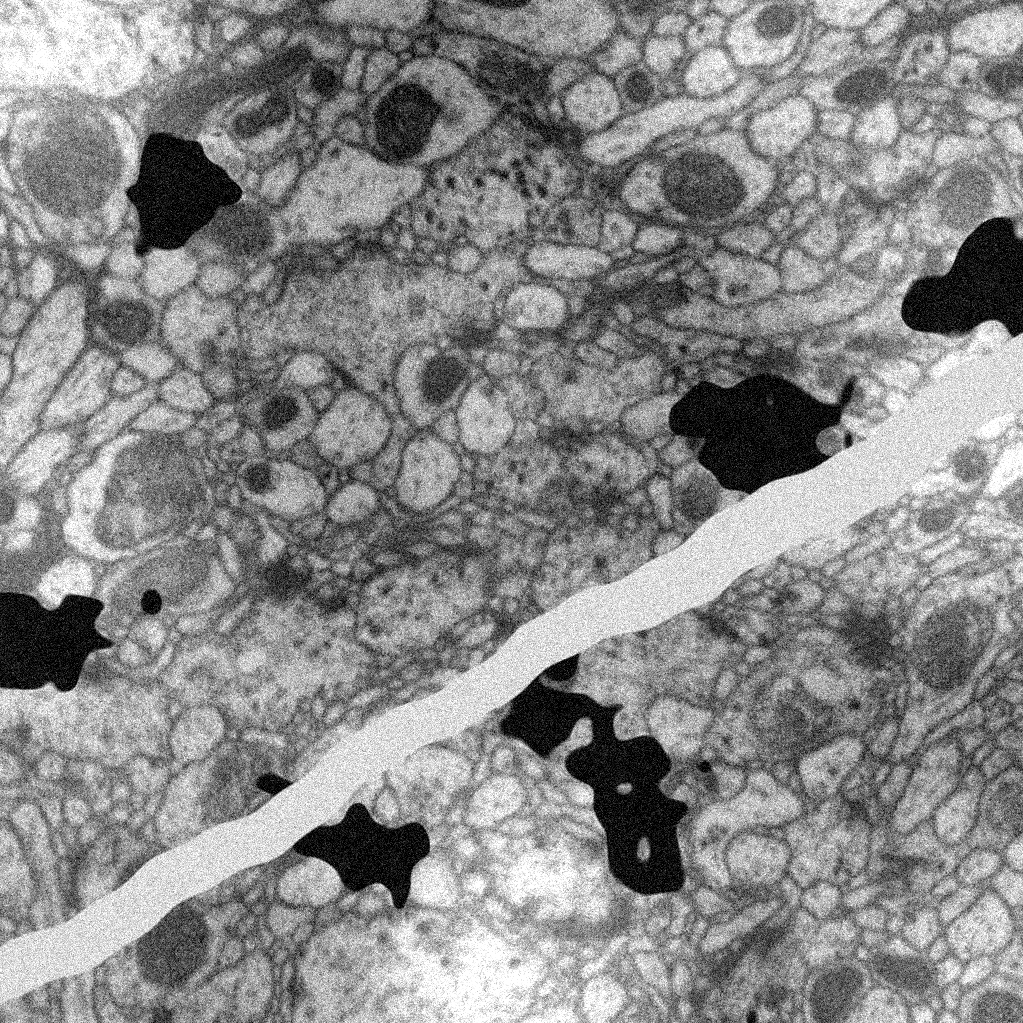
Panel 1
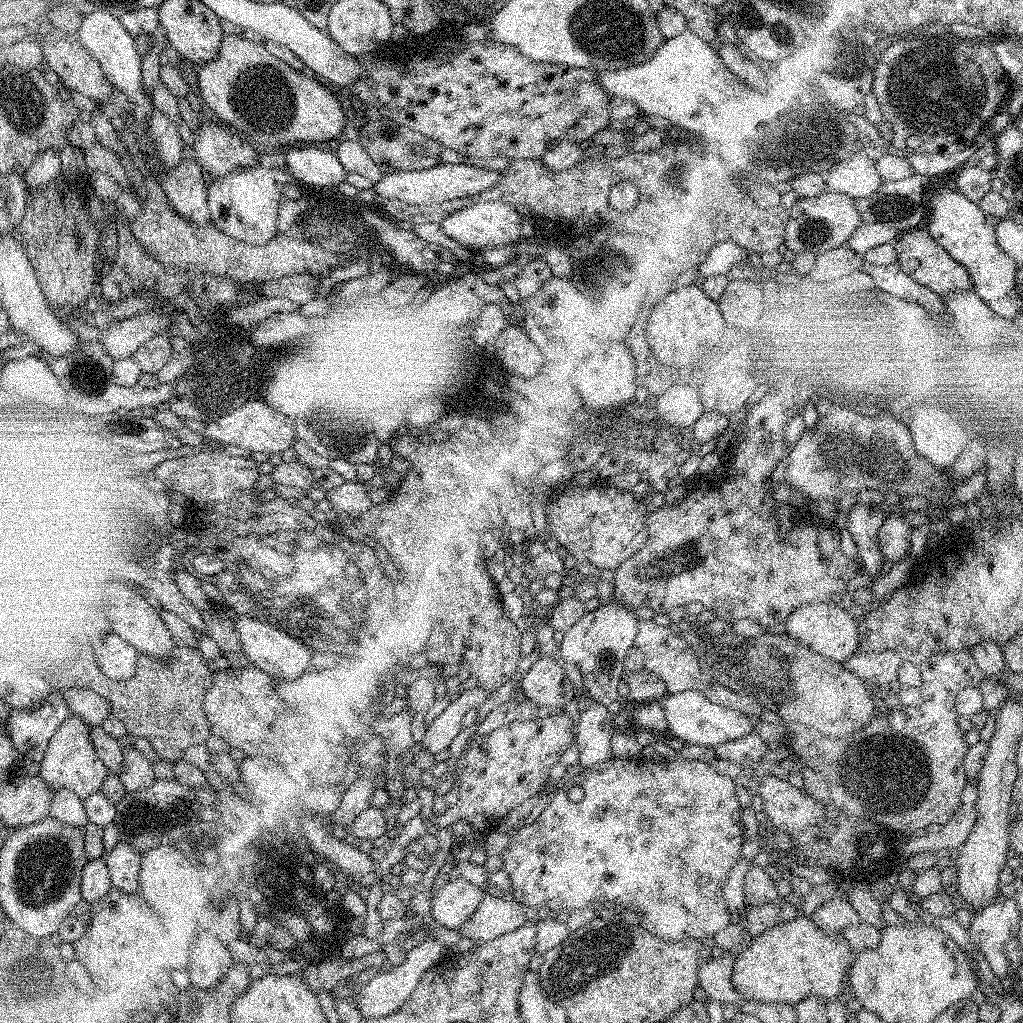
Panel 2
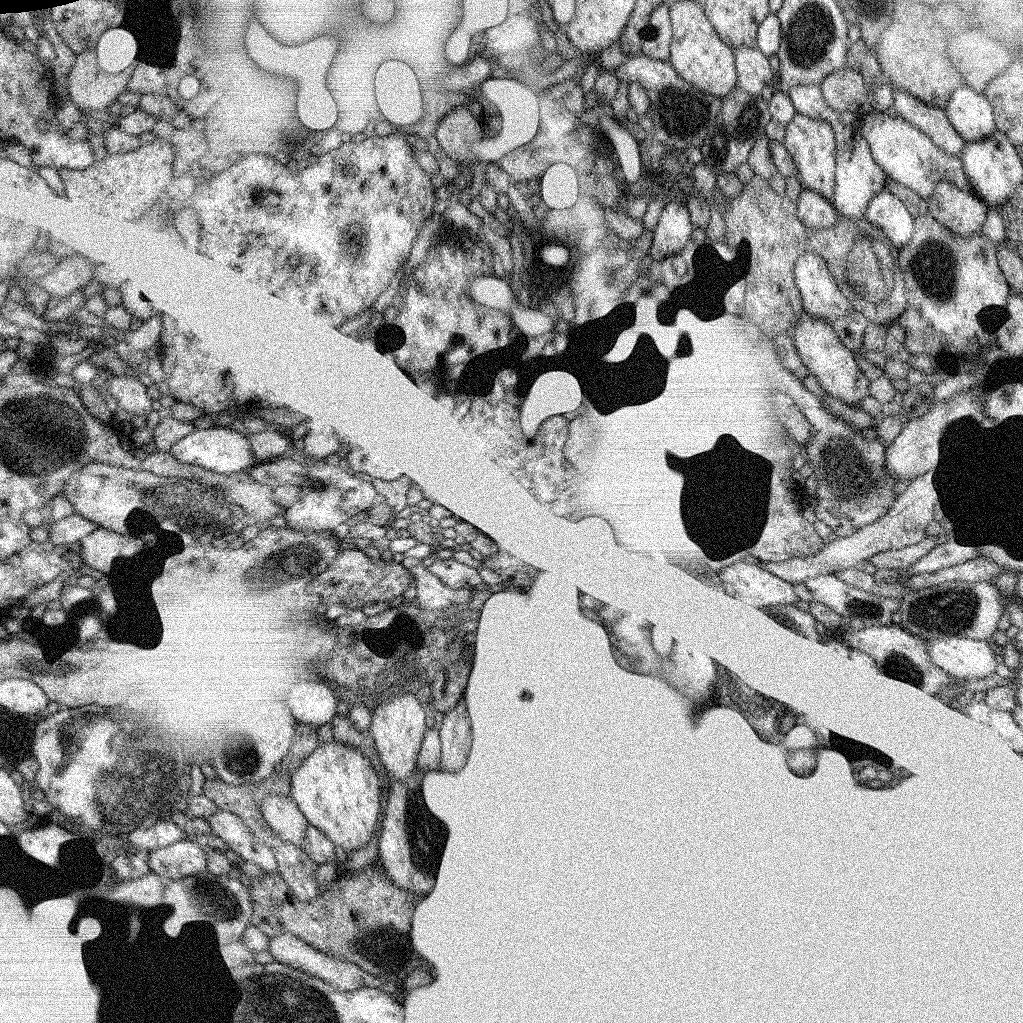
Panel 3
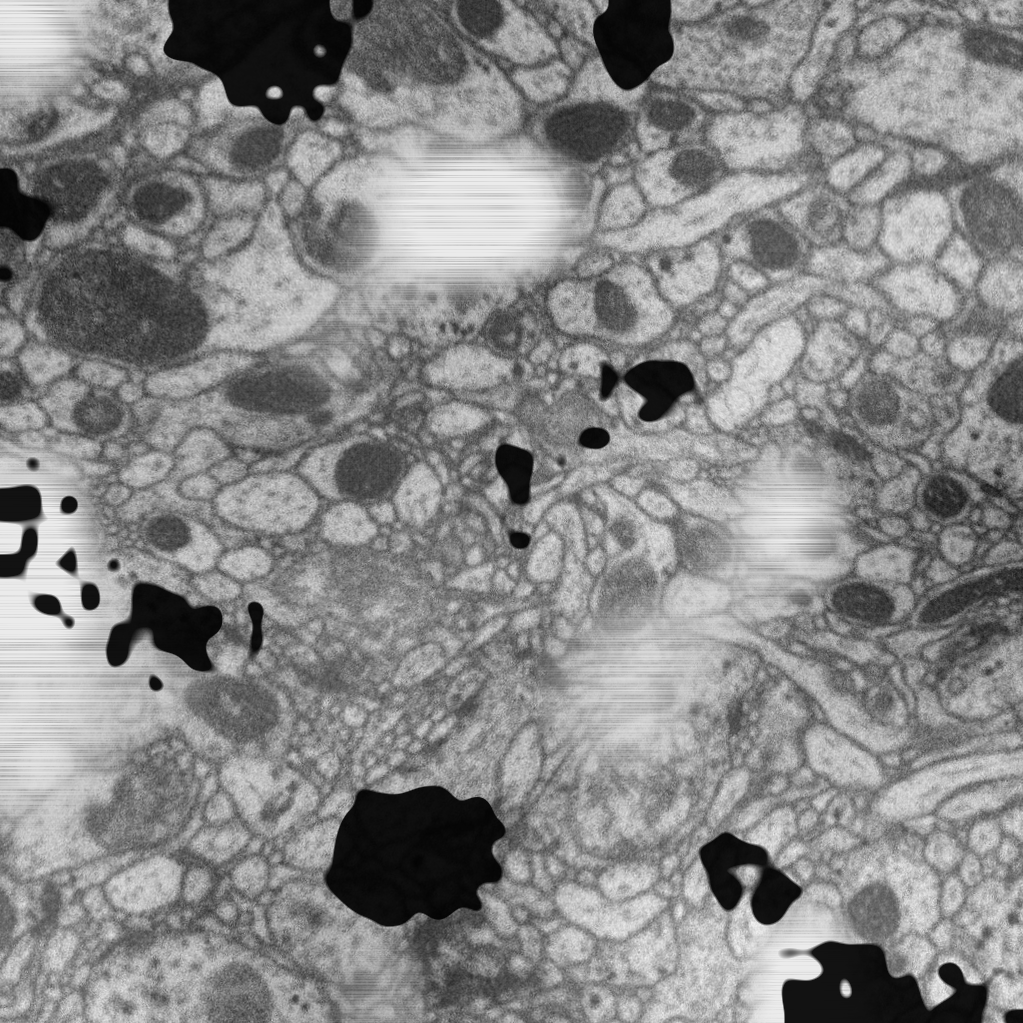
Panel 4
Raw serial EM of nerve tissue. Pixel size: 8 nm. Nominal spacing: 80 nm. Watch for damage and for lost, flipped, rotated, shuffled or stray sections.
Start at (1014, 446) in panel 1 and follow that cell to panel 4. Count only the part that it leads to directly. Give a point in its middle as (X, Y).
(891, 563)

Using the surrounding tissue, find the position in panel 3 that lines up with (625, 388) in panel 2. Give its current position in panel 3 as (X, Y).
(380, 714)

